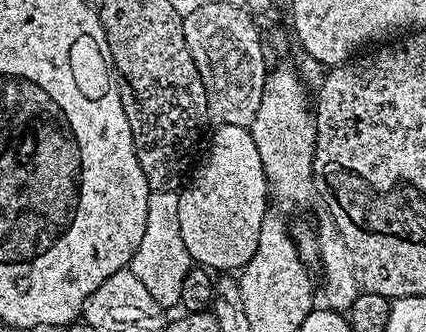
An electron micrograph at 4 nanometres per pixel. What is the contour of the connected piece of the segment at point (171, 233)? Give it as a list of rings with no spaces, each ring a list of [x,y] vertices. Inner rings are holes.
[[[151,192],[148,198],[148,222],[144,226],[144,238],[130,259],[128,271],[142,283],[144,290],[156,298],[163,308],[170,310],[178,304],[180,285],[184,283],[184,274],[192,267],[184,238],[180,238],[180,210],[178,192]]]

